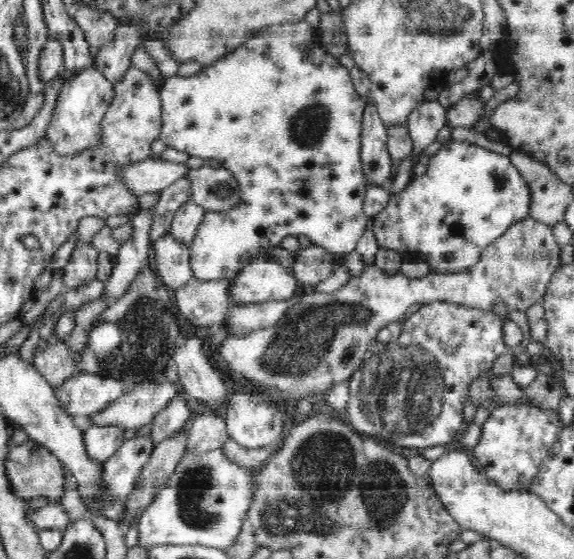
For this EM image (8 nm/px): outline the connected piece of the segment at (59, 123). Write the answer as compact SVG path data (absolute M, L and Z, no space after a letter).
M93 66L71 73L55 100L53 115L48 123L46 137L53 150L61 156L78 156L78 152L98 146L101 120L113 96L112 82Z

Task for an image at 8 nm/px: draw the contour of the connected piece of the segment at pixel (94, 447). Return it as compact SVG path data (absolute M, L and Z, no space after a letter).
M94 425L83 432L83 441L87 455L92 460L105 461L116 454L122 446L124 430L119 426Z

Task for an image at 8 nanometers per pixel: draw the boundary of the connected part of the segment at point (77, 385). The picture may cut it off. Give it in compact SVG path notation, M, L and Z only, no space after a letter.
M78 373L67 378L61 388L60 403L72 418L90 417L124 394L124 384L112 377Z

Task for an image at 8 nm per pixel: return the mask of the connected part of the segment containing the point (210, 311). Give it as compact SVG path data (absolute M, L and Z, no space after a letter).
M193 277L187 284L175 289L179 312L196 327L223 326L226 309L232 303L232 295L230 295L232 282L233 280L227 280L226 278L224 280L203 282Z

